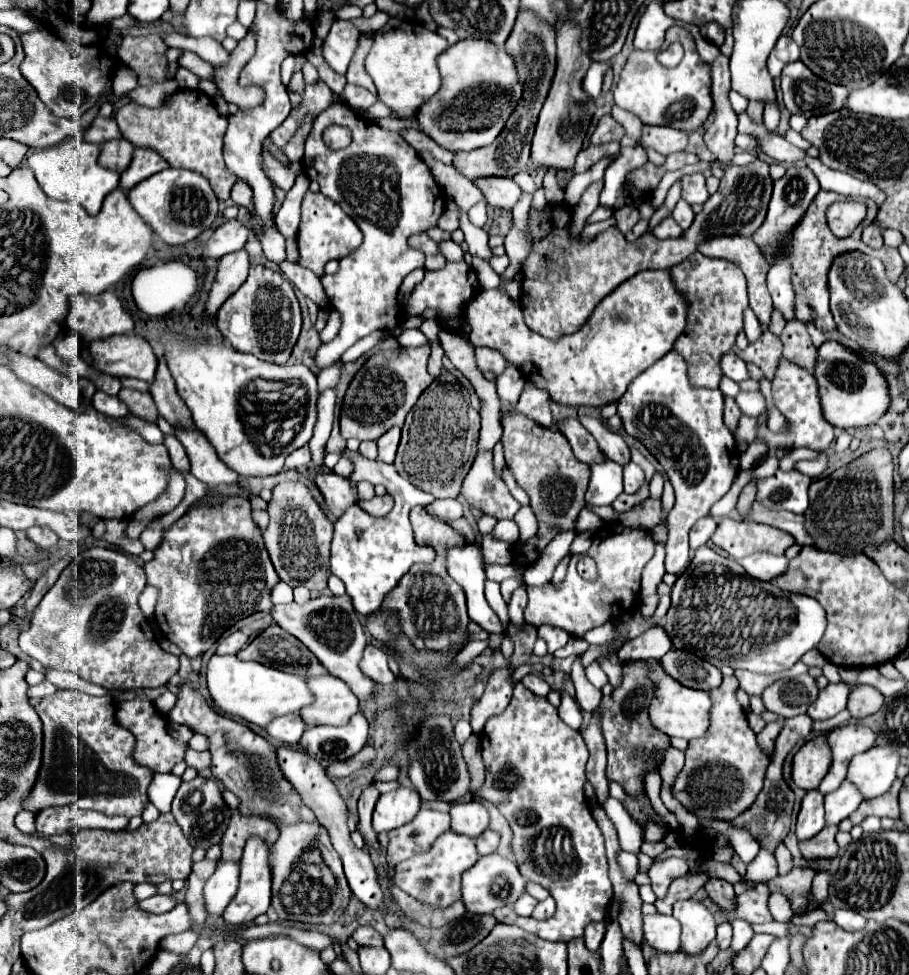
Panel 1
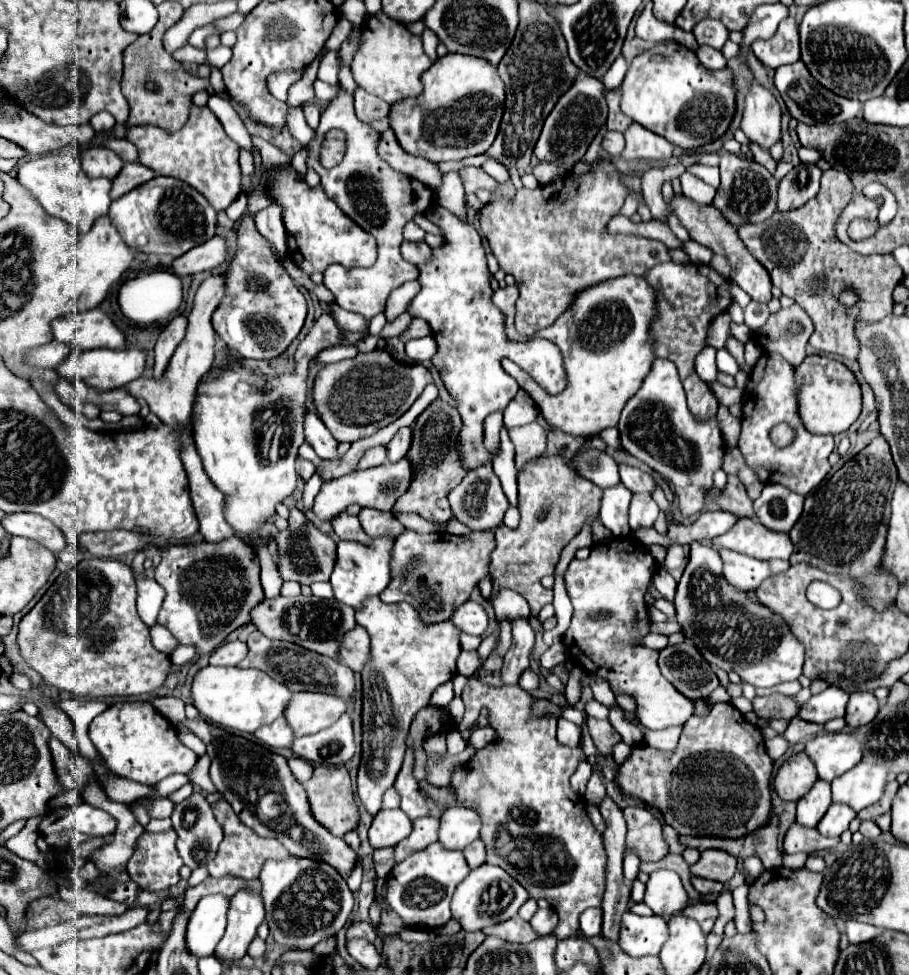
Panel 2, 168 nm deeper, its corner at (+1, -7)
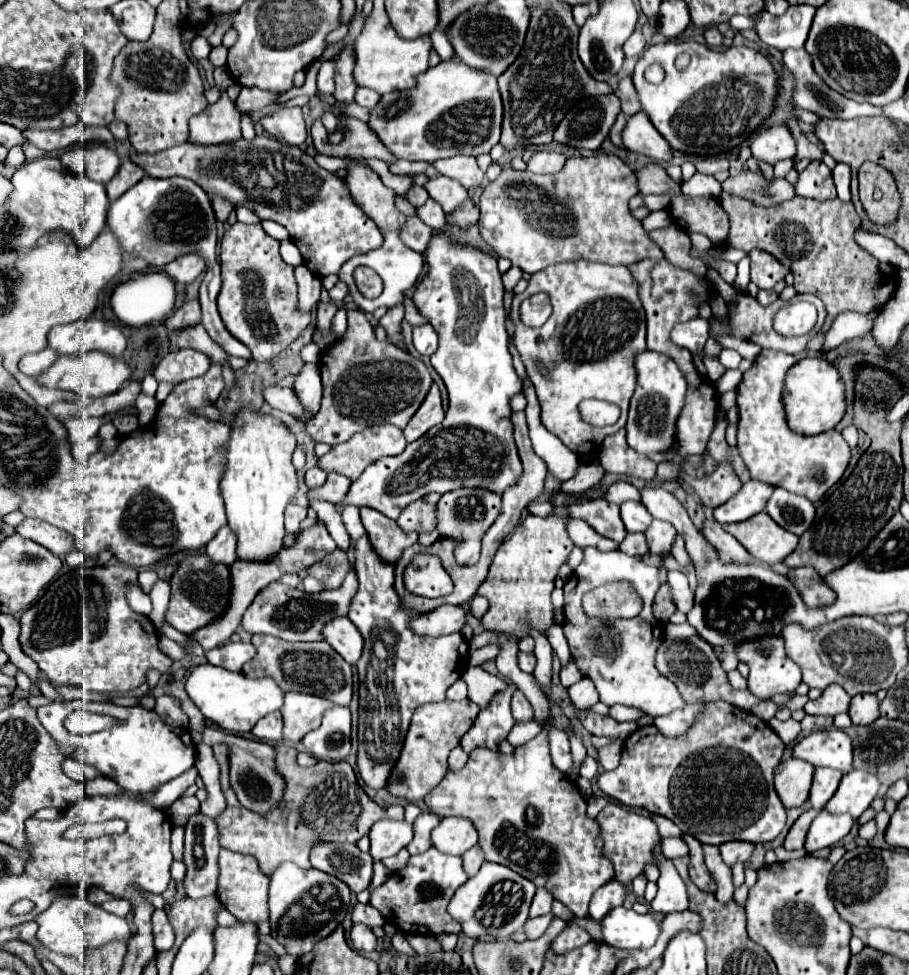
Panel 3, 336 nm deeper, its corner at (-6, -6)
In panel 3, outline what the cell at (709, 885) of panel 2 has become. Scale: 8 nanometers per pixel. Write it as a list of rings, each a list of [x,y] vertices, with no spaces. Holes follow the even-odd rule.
[[[682,835],[682,839],[688,843],[690,847],[690,865],[688,865],[688,875],[690,879],[702,889],[702,891],[708,891],[708,893],[714,893],[716,891],[716,883],[710,879],[710,873],[704,865],[704,859],[702,859],[702,843],[698,843],[692,835]]]

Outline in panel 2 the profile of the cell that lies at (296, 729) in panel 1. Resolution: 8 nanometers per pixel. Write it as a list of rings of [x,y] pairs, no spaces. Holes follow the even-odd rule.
[[[279,718],[273,724],[259,728],[255,732],[255,738],[267,746],[273,746],[273,748],[291,748],[295,734],[291,732],[291,726],[287,724],[287,720]]]

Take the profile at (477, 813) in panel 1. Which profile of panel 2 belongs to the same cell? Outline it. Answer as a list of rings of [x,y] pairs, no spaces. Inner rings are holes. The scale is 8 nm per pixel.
[[[453,806],[447,808],[441,816],[439,842],[451,850],[463,850],[467,844],[479,838],[481,820],[479,814],[471,808]]]

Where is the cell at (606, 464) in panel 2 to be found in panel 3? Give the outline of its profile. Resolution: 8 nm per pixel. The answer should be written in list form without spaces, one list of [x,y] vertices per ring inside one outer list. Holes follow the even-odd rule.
[[[614,483],[608,491],[606,491],[606,501],[608,503],[624,503],[624,501],[640,501],[640,491],[630,485],[630,483]]]

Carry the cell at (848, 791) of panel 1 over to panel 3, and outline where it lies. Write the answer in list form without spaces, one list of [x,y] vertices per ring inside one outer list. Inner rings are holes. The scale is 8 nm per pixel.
[[[820,811],[810,825],[804,849],[812,853],[822,847],[834,847],[834,843],[840,843],[850,833],[852,825],[854,825],[854,819],[846,813],[832,815],[828,811]]]

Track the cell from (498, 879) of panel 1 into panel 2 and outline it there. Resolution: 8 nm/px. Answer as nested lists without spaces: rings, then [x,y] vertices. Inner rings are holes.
[[[483,864],[471,870],[471,874],[459,884],[451,902],[451,912],[453,918],[461,922],[463,930],[475,932],[475,930],[483,930],[485,926],[493,926],[513,918],[527,898],[529,898],[527,890],[517,880],[513,880],[503,868],[493,864]]]

